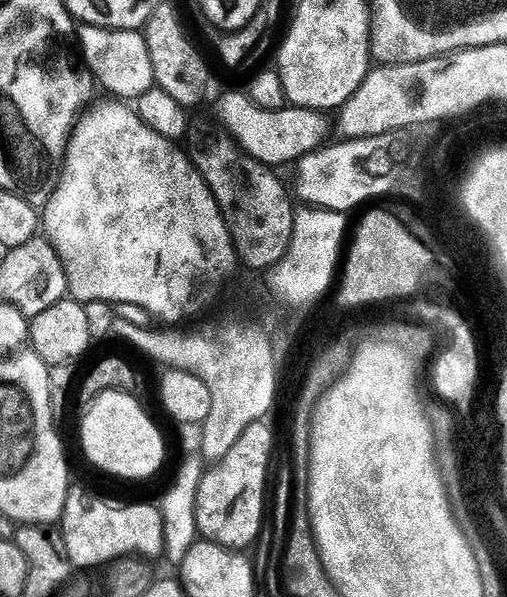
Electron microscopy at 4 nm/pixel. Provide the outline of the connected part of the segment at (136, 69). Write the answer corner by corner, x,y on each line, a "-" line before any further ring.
78,25
77,41
80,57
85,57
84,65
92,72
100,89
110,90
117,100
135,100
143,96
143,92
154,89
153,69
151,68
151,52
147,52
145,35
141,30
104,30
98,26

